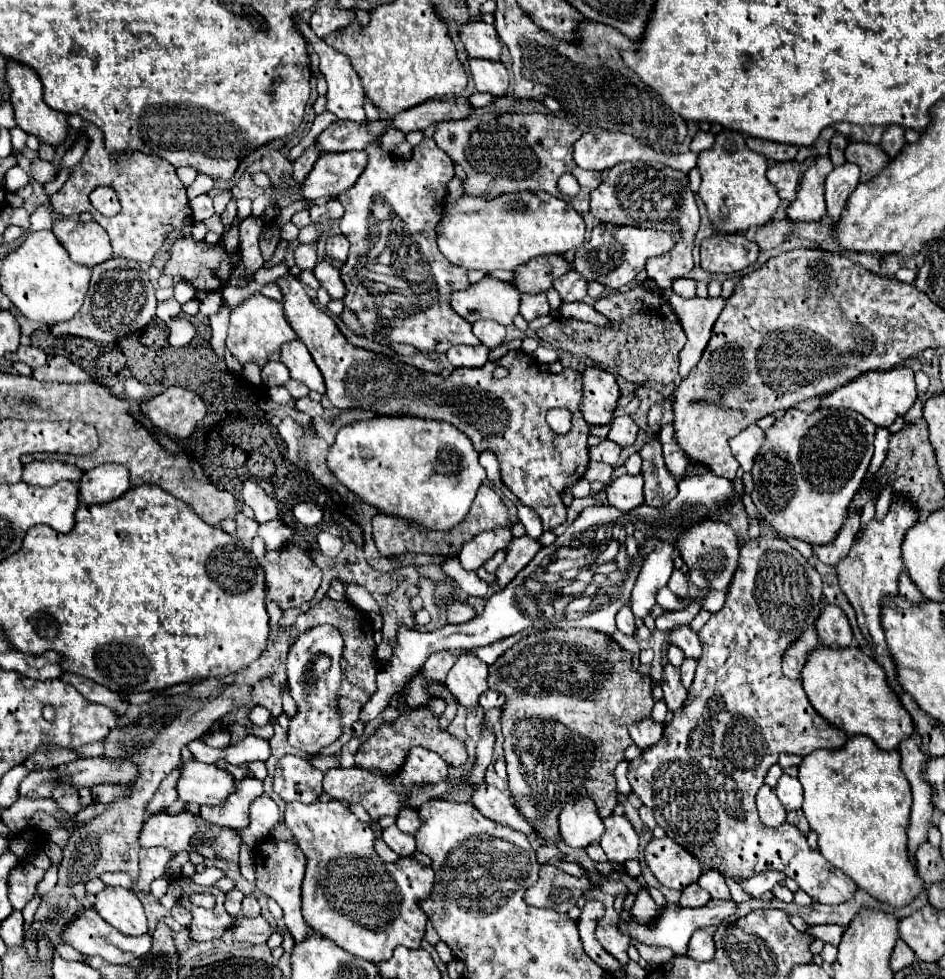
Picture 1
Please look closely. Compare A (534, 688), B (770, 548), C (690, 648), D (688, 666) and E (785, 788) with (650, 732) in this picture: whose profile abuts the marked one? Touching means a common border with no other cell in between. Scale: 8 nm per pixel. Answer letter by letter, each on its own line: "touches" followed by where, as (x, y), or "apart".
A: touches (634, 724)
B: touches (657, 743)
C: apart
D: apart
E: apart

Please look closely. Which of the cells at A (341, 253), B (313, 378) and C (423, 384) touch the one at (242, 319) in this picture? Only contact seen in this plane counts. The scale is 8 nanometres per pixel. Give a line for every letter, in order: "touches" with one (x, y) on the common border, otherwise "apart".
A: apart
B: touches (284, 344)
C: touches (287, 320)

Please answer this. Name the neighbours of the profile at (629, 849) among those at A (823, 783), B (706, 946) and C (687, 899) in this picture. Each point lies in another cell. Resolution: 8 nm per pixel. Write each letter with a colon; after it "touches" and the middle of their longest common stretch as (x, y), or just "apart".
A: apart
B: apart
C: apart

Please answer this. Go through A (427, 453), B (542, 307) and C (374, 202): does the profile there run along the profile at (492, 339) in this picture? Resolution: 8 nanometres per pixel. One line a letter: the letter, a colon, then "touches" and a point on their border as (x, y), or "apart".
A: apart
B: apart
C: touches (475, 335)

